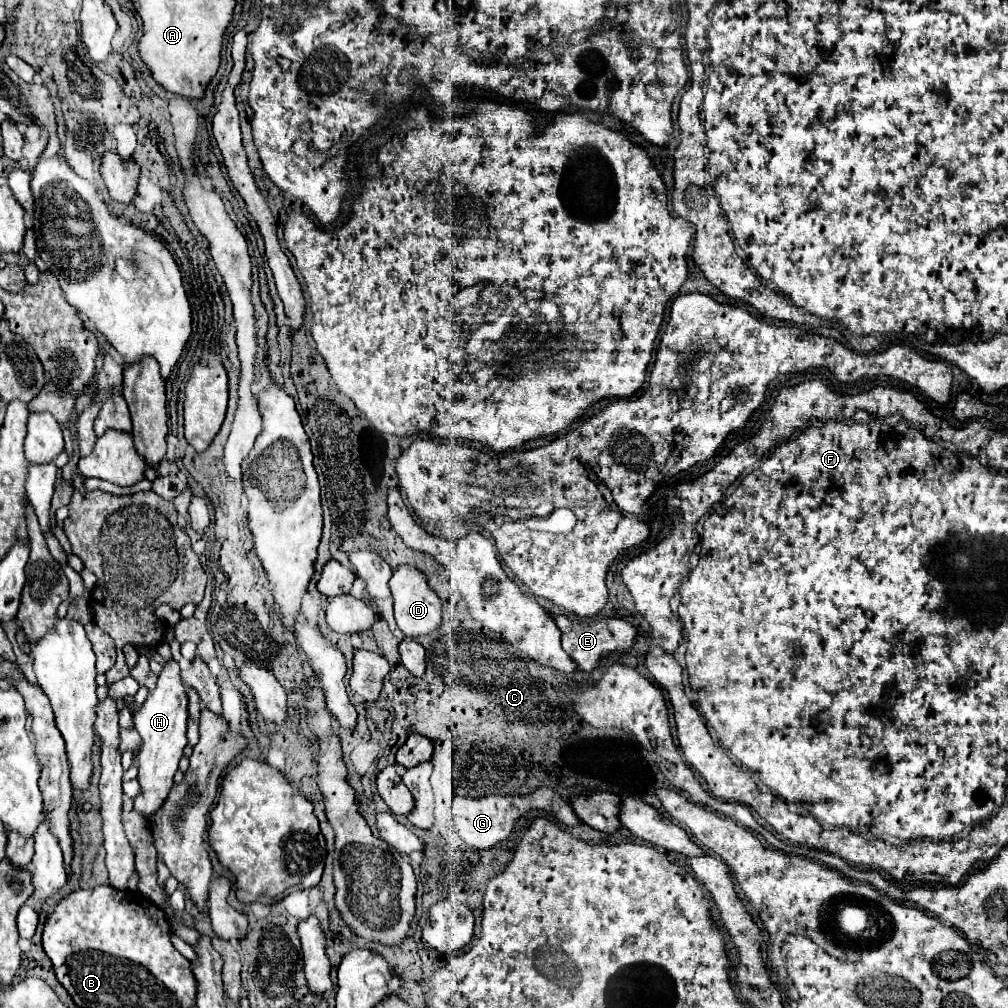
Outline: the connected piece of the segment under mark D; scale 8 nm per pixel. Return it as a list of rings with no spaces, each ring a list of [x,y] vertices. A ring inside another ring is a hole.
[[[406,565],[394,569],[394,575],[390,579],[390,589],[392,589],[392,599],[394,599],[394,617],[400,631],[406,637],[416,639],[420,635],[428,635],[436,631],[442,625],[442,603],[438,595],[428,587],[426,577],[422,577],[418,569],[412,569]]]

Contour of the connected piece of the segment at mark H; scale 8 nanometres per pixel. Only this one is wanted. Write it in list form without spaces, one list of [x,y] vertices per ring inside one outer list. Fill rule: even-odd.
[[[168,643],[158,645],[158,653],[164,657],[162,673],[158,675],[154,691],[150,691],[144,705],[134,713],[134,727],[142,737],[142,749],[138,753],[138,781],[142,793],[134,799],[134,811],[144,817],[150,817],[166,799],[172,777],[178,771],[178,761],[182,757],[182,749],[186,747],[186,719],[188,719],[188,697],[186,687],[180,677],[178,661],[172,659],[168,651]]]

